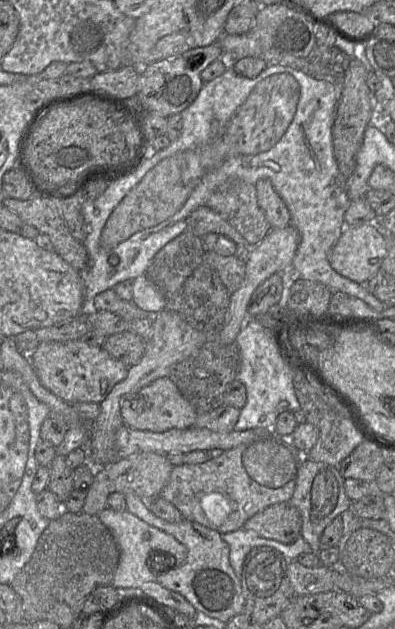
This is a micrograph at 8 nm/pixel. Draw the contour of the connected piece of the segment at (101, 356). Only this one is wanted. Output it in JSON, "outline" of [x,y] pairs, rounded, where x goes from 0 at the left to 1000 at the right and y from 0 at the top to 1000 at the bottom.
{"outline":[[[208,541],[109,544],[73,568],[104,610],[177,642],[256,641],[324,595],[324,583],[286,569],[261,552],[230,550]]]}

